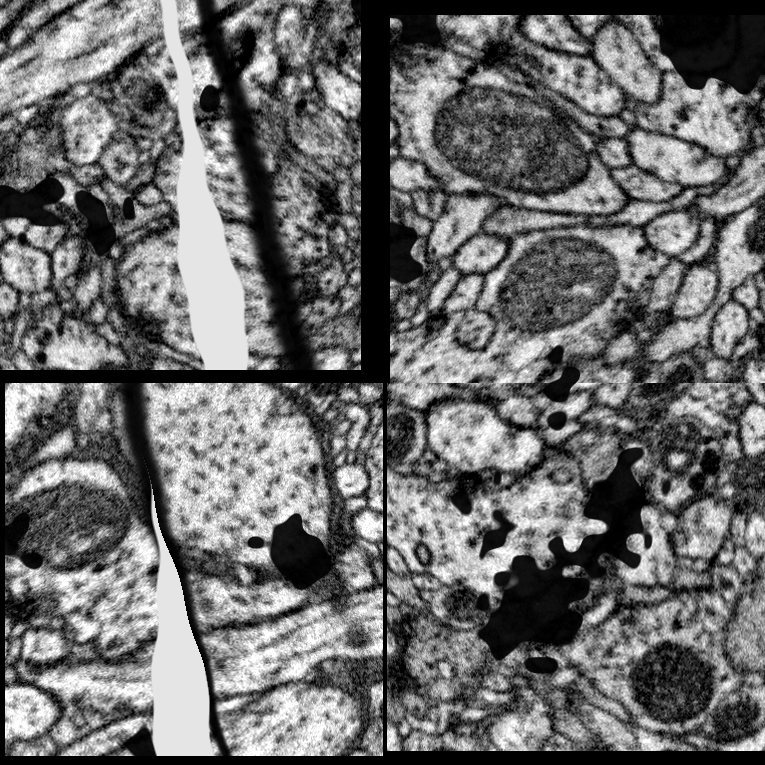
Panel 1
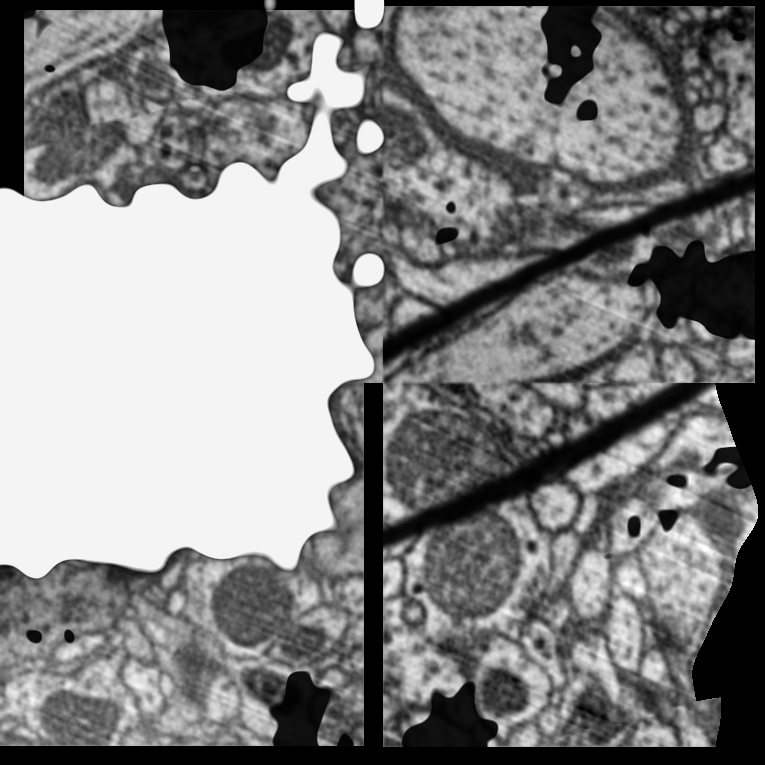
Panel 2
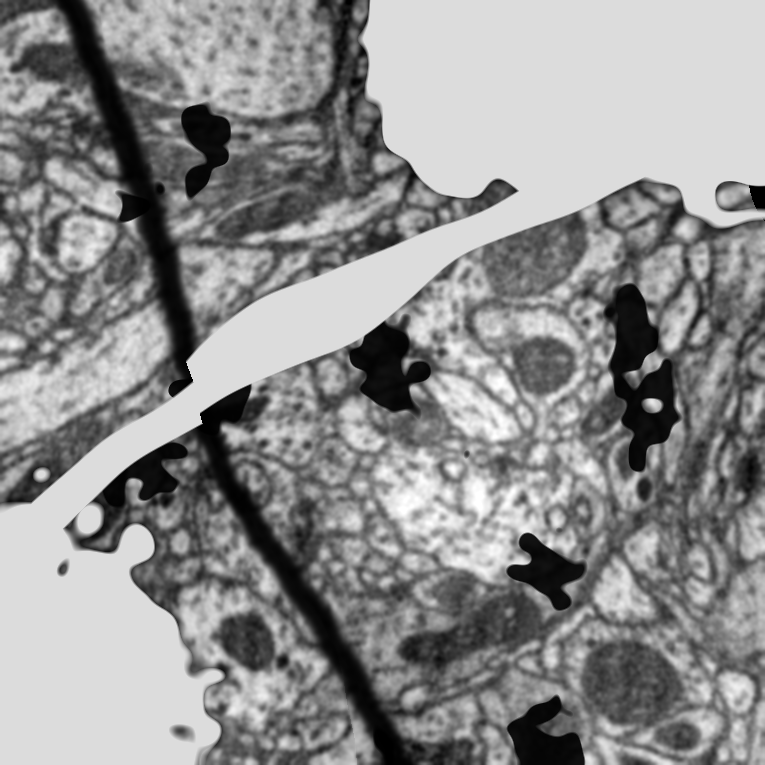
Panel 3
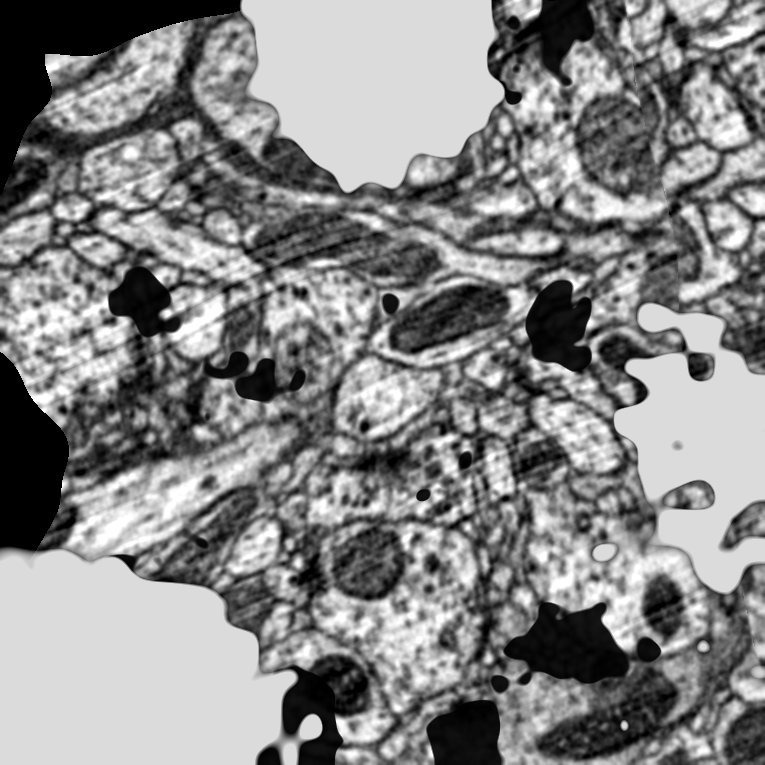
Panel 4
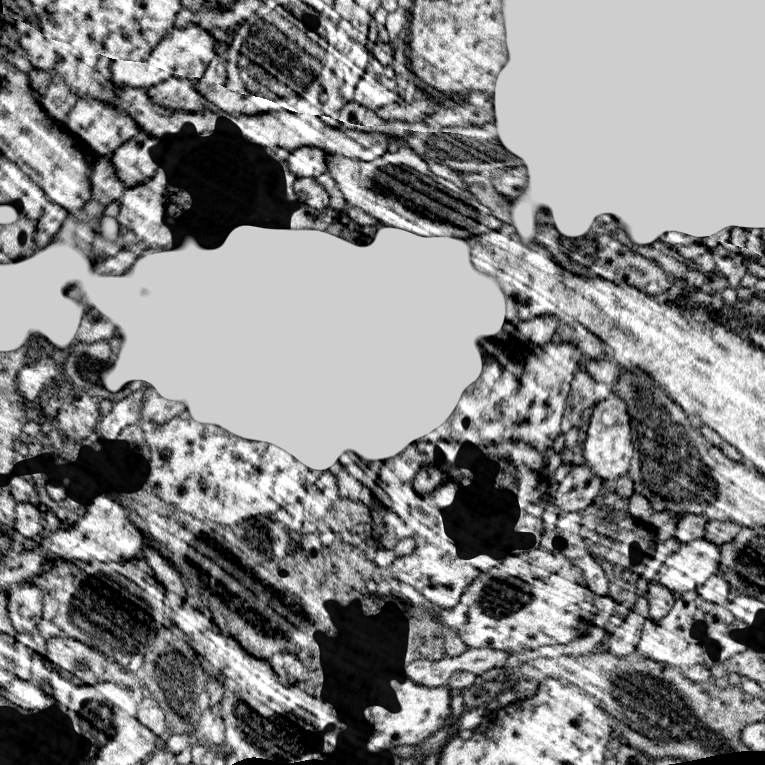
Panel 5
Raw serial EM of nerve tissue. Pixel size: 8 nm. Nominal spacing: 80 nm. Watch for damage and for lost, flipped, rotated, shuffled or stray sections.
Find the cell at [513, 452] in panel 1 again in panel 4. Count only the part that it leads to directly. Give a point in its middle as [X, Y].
[584, 435]

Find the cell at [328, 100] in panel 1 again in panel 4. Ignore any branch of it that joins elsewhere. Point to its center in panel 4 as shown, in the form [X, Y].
[500, 472]

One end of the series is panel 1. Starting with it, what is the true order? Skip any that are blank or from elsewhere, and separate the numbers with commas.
1, 2, 3, 5, 4

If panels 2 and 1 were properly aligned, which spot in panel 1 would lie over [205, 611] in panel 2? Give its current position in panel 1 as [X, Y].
[614, 681]

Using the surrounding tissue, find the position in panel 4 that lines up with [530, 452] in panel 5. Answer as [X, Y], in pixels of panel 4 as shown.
[333, 539]

